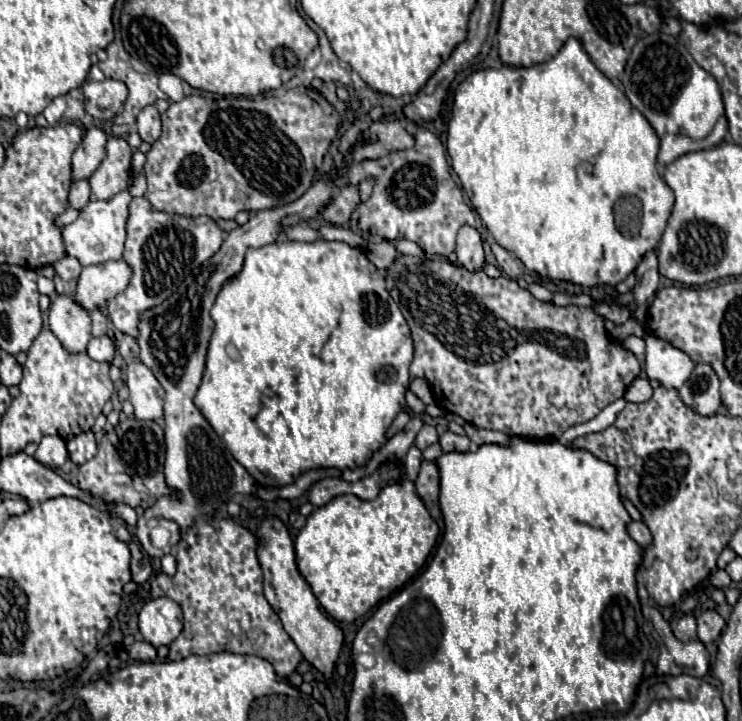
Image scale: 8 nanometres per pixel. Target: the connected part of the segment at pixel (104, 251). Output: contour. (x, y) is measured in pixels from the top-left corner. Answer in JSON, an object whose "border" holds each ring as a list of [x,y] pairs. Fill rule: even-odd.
{"border":[[[118,192],[110,200],[96,200],[88,202],[78,220],[68,224],[64,228],[64,242],[68,256],[74,256],[82,266],[92,264],[104,264],[108,260],[120,260],[124,252],[124,240],[126,240],[126,222],[128,222],[128,204],[132,196],[130,192]]]}

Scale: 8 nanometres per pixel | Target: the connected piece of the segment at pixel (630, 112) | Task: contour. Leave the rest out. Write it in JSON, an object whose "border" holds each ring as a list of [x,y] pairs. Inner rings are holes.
{"border":[[[568,38],[566,44],[562,46],[562,50],[554,58],[550,58],[548,62],[534,64],[534,66],[528,66],[528,68],[516,68],[516,66],[508,66],[508,64],[504,64],[496,70],[494,68],[484,68],[484,70],[472,72],[464,82],[460,82],[460,86],[456,88],[454,108],[452,108],[452,116],[450,116],[450,122],[448,122],[448,154],[452,158],[452,168],[458,174],[466,196],[470,198],[474,210],[480,214],[484,226],[494,236],[494,240],[502,248],[514,252],[528,270],[534,270],[540,276],[548,276],[552,280],[568,280],[568,282],[580,284],[580,286],[596,286],[596,284],[616,286],[616,284],[620,284],[636,268],[636,264],[640,262],[644,252],[652,250],[658,244],[658,240],[660,240],[660,236],[666,228],[672,204],[674,204],[672,190],[668,188],[668,184],[656,172],[658,136],[656,136],[654,128],[648,124],[648,120],[636,108],[632,108],[626,94],[620,88],[616,88],[594,66],[594,62],[590,60],[590,56],[586,54],[586,50],[582,48],[582,44],[576,38]],[[616,208],[620,208],[622,214],[624,214],[626,230],[632,230],[634,236],[640,232],[636,238],[624,238],[616,230],[618,228]]]}

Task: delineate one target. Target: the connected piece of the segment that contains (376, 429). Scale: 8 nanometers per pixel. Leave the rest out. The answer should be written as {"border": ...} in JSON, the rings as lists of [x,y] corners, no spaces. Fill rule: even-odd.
{"border":[[[290,240],[290,242],[266,244],[262,248],[248,248],[242,270],[222,284],[216,302],[210,310],[210,316],[214,320],[214,332],[210,336],[204,376],[194,396],[194,404],[200,408],[200,412],[210,422],[214,432],[222,438],[222,442],[232,452],[236,462],[240,462],[248,470],[248,474],[256,480],[256,484],[286,486],[292,484],[302,472],[312,468],[340,468],[340,470],[362,468],[370,460],[370,456],[382,448],[382,444],[386,442],[384,434],[388,426],[392,424],[396,414],[406,408],[404,394],[410,384],[408,368],[412,362],[414,344],[412,344],[410,328],[398,304],[392,300],[390,292],[386,290],[386,278],[366,258],[366,252],[362,248],[352,248],[346,242],[326,242],[326,240],[316,240],[316,242]]]}

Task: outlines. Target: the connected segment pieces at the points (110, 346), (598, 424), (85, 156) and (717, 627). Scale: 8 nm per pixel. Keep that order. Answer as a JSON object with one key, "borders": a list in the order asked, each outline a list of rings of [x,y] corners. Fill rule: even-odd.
{"borders":[[[[108,336],[92,338],[90,344],[88,344],[88,356],[92,360],[96,360],[96,362],[112,362],[114,360],[114,354],[116,354],[114,342]]],[[[620,398],[620,400],[612,402],[612,404],[608,404],[596,418],[584,422],[584,424],[578,424],[578,426],[568,428],[568,430],[560,436],[560,442],[562,442],[562,444],[570,444],[572,440],[576,440],[576,438],[580,438],[580,436],[606,430],[606,428],[616,420],[616,416],[624,410],[624,406],[626,406],[626,400],[624,400],[624,398]]],[[[98,126],[90,128],[82,140],[82,144],[76,148],[72,158],[72,174],[76,180],[90,178],[92,172],[100,166],[100,160],[106,156],[106,132]]],[[[708,610],[704,612],[700,618],[698,618],[698,640],[708,644],[708,642],[714,642],[720,638],[722,634],[722,628],[724,628],[724,620],[718,612],[714,610]]]]}

